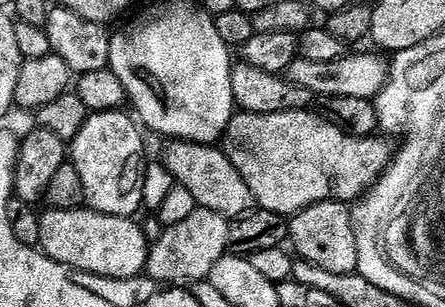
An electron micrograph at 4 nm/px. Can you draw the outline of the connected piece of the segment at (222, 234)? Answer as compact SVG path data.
M197 207L186 222L164 228L161 237L148 250L148 279L160 286L196 286L207 281L210 270L214 270L214 262L228 252L229 223L224 216Z

